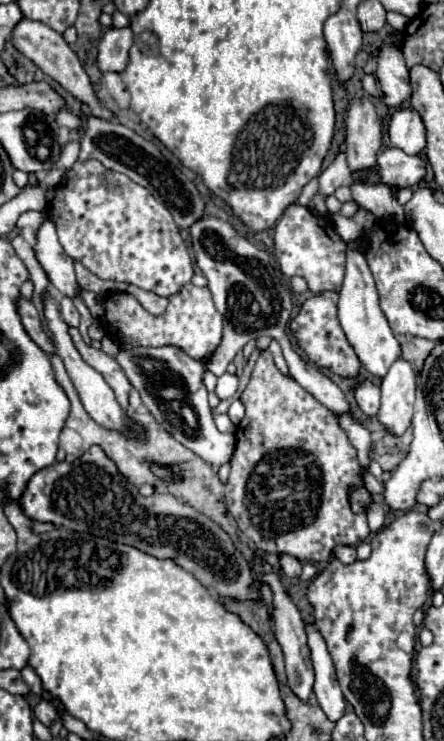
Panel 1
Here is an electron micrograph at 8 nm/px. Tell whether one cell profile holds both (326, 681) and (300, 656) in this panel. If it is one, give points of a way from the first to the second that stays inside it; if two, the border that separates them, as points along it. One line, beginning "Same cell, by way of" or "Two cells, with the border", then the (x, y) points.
Two cells, with the border (308, 625), (306, 626), (308, 646), (311, 652), (311, 659), (313, 662), (313, 673), (315, 673), (314, 698)

